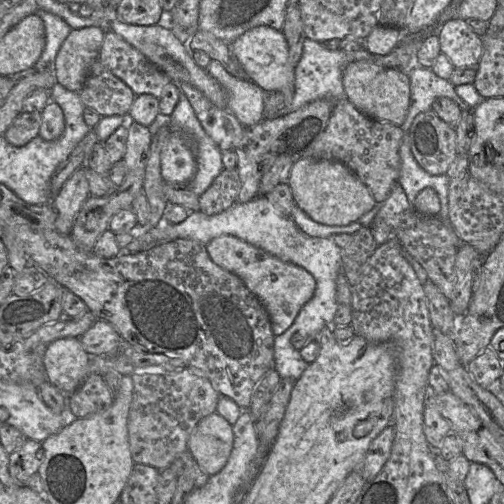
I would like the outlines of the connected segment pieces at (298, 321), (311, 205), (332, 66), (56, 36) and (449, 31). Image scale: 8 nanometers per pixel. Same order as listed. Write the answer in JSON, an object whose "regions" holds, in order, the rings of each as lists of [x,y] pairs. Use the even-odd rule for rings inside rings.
{"regions":[[[[261,196],[246,203],[236,202],[217,214],[190,212],[179,224],[163,221],[150,229],[138,229],[134,240],[123,252],[137,253],[176,239],[191,239],[206,246],[214,238],[222,235],[244,240],[284,262],[304,268],[315,278],[316,288],[313,297],[301,308],[292,325],[274,338],[275,370],[281,378],[297,381],[309,364],[302,359],[299,350],[292,346],[291,337],[295,333],[300,333],[307,335],[310,340],[316,340],[316,336],[324,327],[333,325],[333,318],[339,305],[336,298],[336,281],[342,271],[342,249],[332,239],[308,236],[291,217],[283,215],[268,199]]],[[[305,157],[296,161],[288,185],[295,204],[317,223],[346,226],[359,220],[376,204],[370,190],[342,162]]],[[[306,38],[303,43],[301,59],[295,67],[295,90],[292,103],[284,109],[284,115],[293,112],[307,103],[318,99],[328,99],[333,103],[346,98],[343,87],[344,69],[352,62],[375,61],[377,57],[372,55],[365,47],[360,50],[347,52],[325,48],[321,43]]],[[[38,10],[35,15],[42,19],[45,26],[45,46],[43,52],[33,67],[7,77],[21,80],[37,71],[44,70],[50,70],[54,74],[56,55],[72,31],[72,28],[62,18],[50,12]]],[[[459,17],[442,23],[436,32],[440,50],[455,68],[477,67],[483,53],[482,38]]]]}

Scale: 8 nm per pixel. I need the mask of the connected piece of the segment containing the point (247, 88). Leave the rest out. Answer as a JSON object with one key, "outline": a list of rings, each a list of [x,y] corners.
{"outline":[[[212,60],[206,71],[227,93],[227,109],[244,127],[253,126],[264,118],[265,92],[251,80],[232,76],[217,61]]]}

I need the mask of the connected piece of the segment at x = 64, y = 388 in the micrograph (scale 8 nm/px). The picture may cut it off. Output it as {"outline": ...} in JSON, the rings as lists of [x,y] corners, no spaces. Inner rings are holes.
{"outline":[[[79,338],[49,343],[43,359],[46,380],[65,395],[72,394],[89,376],[90,357]]]}

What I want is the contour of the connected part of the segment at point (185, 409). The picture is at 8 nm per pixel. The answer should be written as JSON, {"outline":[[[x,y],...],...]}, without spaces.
{"outline":[[[189,367],[176,373],[134,373],[131,378],[134,388],[128,437],[132,460],[161,471],[188,450],[192,431],[201,419],[216,412],[220,394],[205,376]]]}

